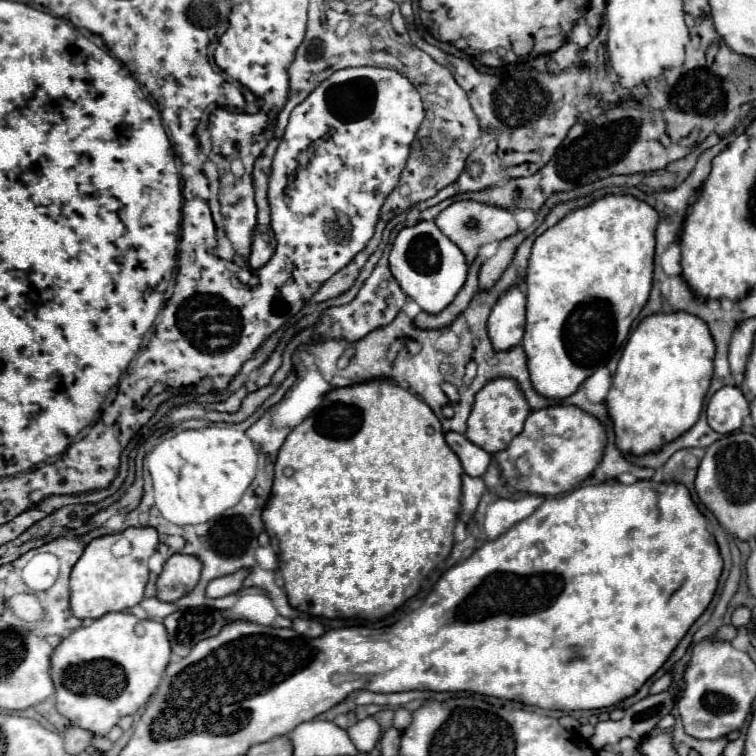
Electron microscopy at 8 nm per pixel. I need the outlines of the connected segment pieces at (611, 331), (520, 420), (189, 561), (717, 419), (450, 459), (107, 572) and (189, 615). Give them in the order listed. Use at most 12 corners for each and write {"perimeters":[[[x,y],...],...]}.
{"perimeters":[[[630,194],[534,240],[522,346],[568,398],[628,338],[658,212]],[[514,378],[476,392],[466,438],[506,450],[532,410]],[[190,554],[166,560],[158,596],[176,602],[200,580],[202,562]],[[720,388],[706,408],[708,424],[730,434],[750,414],[740,388]],[[386,380],[330,388],[264,526],[294,608],[380,620],[454,546],[462,464]],[[152,526],[94,538],[70,574],[76,618],[144,600]],[[214,608],[164,618],[176,656],[216,636],[226,620]]]}

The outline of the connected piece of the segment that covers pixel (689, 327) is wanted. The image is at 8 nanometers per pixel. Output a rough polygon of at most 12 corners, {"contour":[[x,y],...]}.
{"contour":[[646,316],[606,396],[622,452],[690,430],[716,346],[702,318]]}

